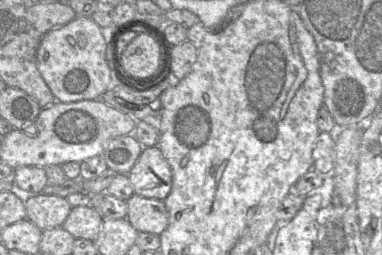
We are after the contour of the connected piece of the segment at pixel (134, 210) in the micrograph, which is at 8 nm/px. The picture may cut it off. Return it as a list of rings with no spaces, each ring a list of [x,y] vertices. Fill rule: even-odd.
[[[134,194],[126,202],[126,219],[138,232],[159,235],[167,228],[168,211],[164,200]]]

